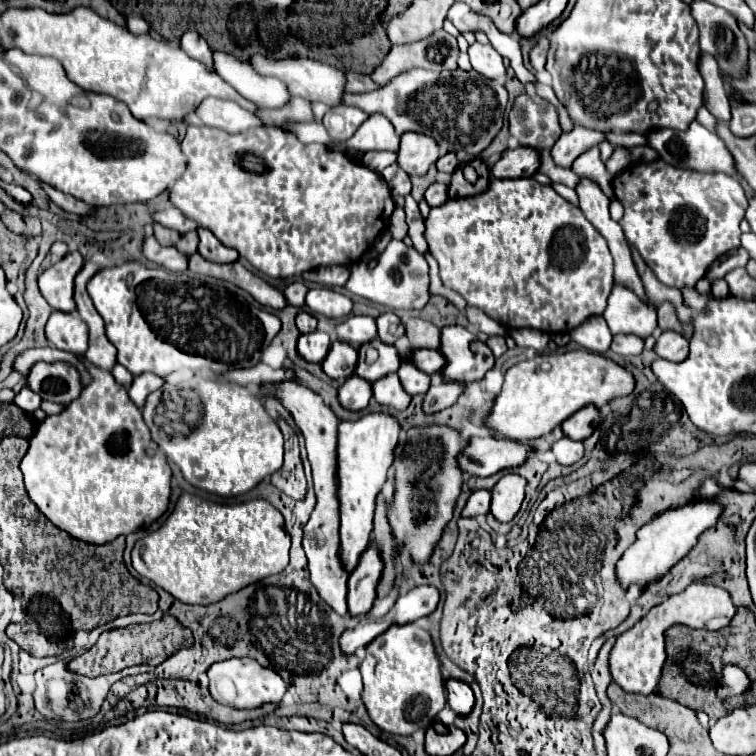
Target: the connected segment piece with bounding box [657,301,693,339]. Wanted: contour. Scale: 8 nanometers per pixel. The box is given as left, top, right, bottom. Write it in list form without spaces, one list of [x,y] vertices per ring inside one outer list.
[[[667,301],[667,303],[661,303],[661,307],[657,309],[657,315],[659,315],[659,327],[663,331],[677,331],[681,335],[685,335],[687,339],[691,337],[693,333],[693,321],[679,321],[677,313],[675,313],[675,307]]]

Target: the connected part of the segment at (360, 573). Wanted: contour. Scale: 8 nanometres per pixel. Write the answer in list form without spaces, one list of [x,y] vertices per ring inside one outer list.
[[[371,543],[369,549],[361,555],[359,565],[349,575],[349,581],[347,581],[347,605],[351,615],[365,617],[371,611],[381,569],[383,569],[383,563],[381,563],[379,551],[375,543]]]

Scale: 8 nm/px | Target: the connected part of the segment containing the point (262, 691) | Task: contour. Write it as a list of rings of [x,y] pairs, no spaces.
[[[247,657],[243,659],[227,659],[221,663],[215,663],[209,667],[209,691],[217,703],[227,703],[219,697],[215,689],[215,675],[229,675],[235,681],[237,687],[237,699],[235,703],[229,703],[235,709],[255,709],[265,703],[281,703],[287,685],[285,681],[267,667],[261,667],[257,661],[251,661]]]

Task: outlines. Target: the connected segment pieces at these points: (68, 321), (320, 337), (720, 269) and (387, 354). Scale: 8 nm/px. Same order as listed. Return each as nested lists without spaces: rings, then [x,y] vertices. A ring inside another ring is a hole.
[[[53,311],[45,325],[45,335],[49,345],[69,351],[77,357],[83,357],[87,351],[87,325],[83,325],[83,319],[77,313]]]
[[[321,331],[301,335],[301,337],[299,337],[299,343],[297,343],[299,355],[301,355],[305,361],[311,361],[311,363],[321,363],[321,361],[325,359],[329,347],[331,347],[329,335],[327,335],[327,333],[321,333]]]
[[[735,249],[735,251],[731,251],[731,253],[727,253],[727,255],[715,261],[709,268],[708,277],[706,278],[709,280],[724,278],[729,271],[733,271],[737,267],[745,267],[747,259],[749,259],[749,255],[747,255],[745,249]]]
[[[373,339],[367,345],[359,347],[359,363],[357,363],[355,373],[373,383],[379,377],[385,377],[387,373],[397,371],[399,365],[401,365],[401,357],[399,357],[399,351],[395,349],[395,345],[387,345],[383,341],[379,341],[379,339]],[[367,349],[377,351],[377,359],[373,363],[367,363],[367,359],[365,359]]]

